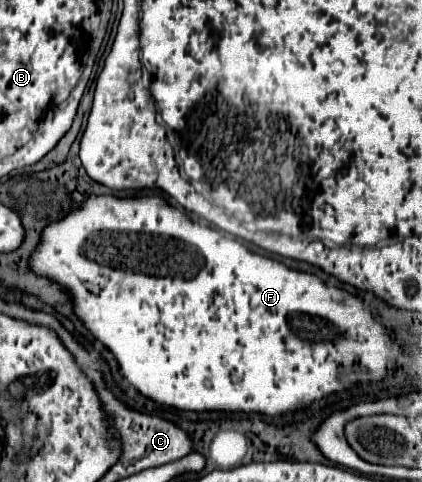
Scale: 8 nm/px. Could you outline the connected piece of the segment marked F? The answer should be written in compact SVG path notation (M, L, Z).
M157 189L151 195L136 193L130 198L89 197L89 201L85 201L85 205L77 209L77 213L69 213L63 221L45 227L41 235L41 243L31 257L31 269L37 275L45 275L67 287L67 291L71 293L75 313L85 323L85 327L103 345L111 349L111 353L115 355L121 367L123 377L129 381L131 387L141 391L145 397L151 397L163 405L177 409L189 409L189 411L221 409L221 411L255 411L265 415L281 415L285 411L307 407L311 401L347 389L353 383L379 381L389 375L397 357L401 355L401 349L389 337L385 325L365 307L365 303L359 297L349 295L347 291L337 287L327 287L323 281L319 281L313 275L291 271L275 259L257 255L252 248L261 249L261 247L257 247L255 243L251 243L250 251L250 243L243 237L235 237L231 233L221 231L219 227L207 223L203 217L199 217L193 211L183 209L182 212L189 219L179 211L176 207L169 207L168 202Z

